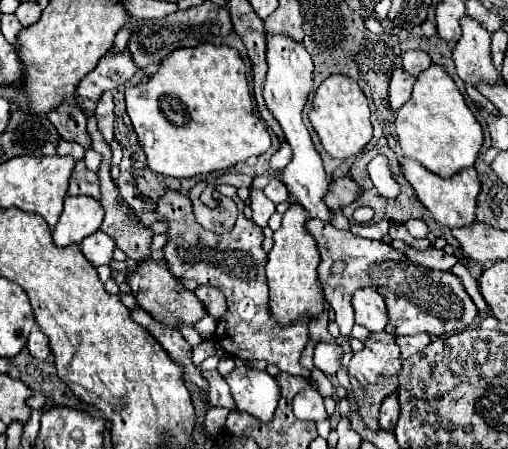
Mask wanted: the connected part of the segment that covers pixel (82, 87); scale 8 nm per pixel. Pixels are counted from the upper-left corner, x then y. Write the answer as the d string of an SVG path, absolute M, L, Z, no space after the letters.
M129 48L121 54L113 54L107 52L97 68L93 72L89 72L77 86L77 94L81 98L87 98L91 102L99 102L101 94L107 90L115 90L119 86L125 86L135 72L139 70L139 66L133 62L133 56L129 52Z

